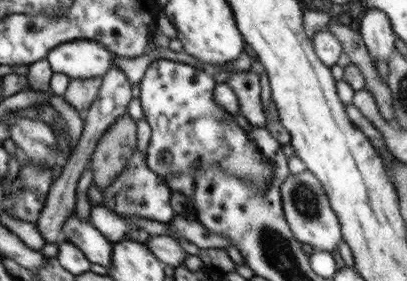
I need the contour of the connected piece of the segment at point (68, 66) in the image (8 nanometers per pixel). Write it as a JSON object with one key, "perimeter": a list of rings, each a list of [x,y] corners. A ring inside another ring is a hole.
{"perimeter":[[[73,40],[49,50],[47,62],[54,73],[63,73],[70,79],[102,78],[114,68],[114,53],[102,43],[91,40]]]}

